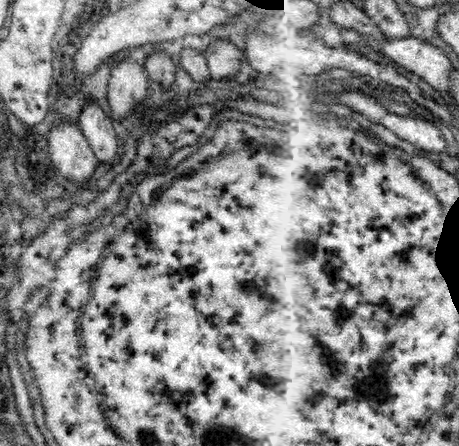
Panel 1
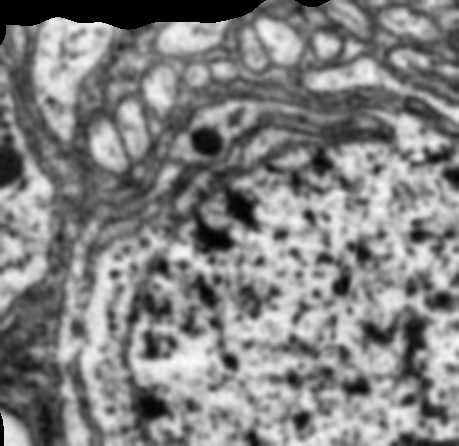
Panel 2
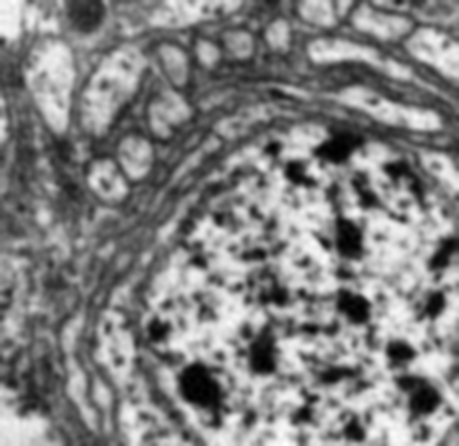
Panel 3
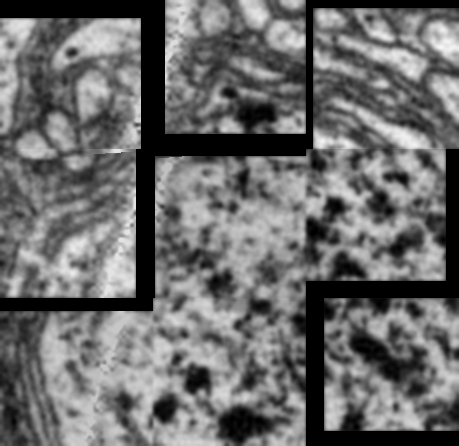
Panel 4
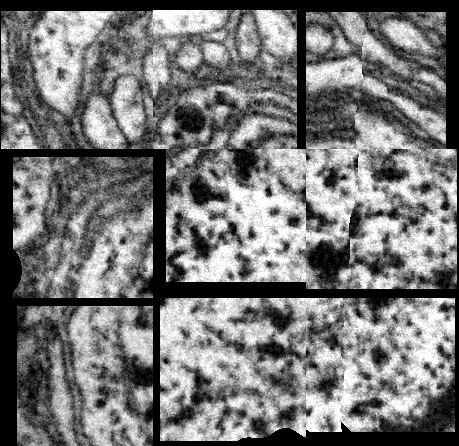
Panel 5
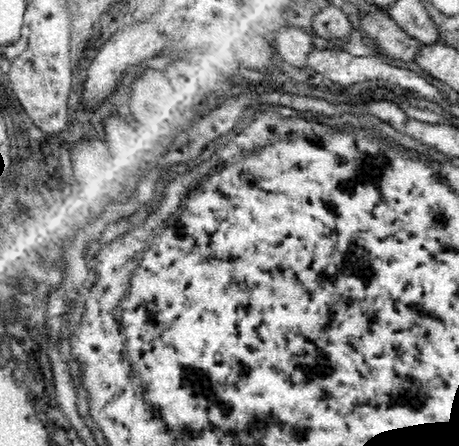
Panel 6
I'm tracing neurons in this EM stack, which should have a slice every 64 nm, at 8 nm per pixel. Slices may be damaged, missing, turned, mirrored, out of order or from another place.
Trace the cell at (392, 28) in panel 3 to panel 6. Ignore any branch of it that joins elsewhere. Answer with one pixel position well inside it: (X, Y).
(390, 40)

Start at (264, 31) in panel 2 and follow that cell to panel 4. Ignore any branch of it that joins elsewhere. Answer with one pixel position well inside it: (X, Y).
(256, 11)

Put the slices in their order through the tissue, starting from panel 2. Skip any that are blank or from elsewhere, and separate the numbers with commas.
2, 5, 4, 1, 6, 3

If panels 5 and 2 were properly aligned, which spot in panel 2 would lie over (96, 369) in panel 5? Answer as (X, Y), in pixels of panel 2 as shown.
(110, 403)

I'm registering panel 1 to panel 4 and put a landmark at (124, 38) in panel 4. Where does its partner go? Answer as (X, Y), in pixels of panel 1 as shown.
(154, 23)

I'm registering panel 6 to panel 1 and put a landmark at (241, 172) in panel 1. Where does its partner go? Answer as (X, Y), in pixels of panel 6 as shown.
(271, 160)

